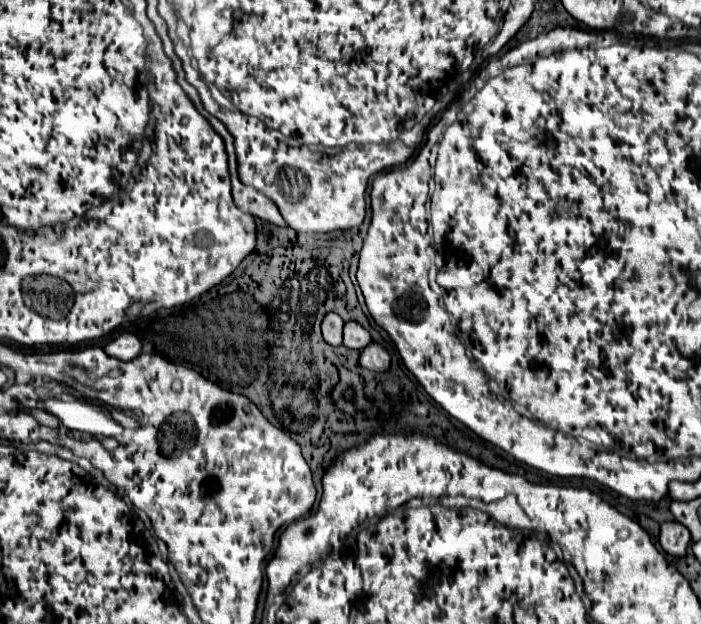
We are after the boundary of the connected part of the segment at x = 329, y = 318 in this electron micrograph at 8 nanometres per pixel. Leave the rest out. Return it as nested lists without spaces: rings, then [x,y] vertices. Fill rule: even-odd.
[[[329,312],[325,314],[323,322],[321,322],[321,330],[323,330],[323,338],[333,344],[333,346],[339,346],[343,342],[343,318],[335,312]]]

